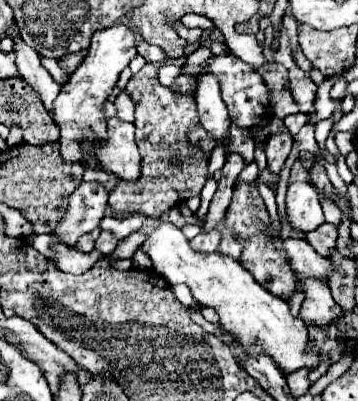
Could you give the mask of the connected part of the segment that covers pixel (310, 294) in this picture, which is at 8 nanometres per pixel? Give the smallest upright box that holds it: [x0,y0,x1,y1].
[299,277,341,325]

